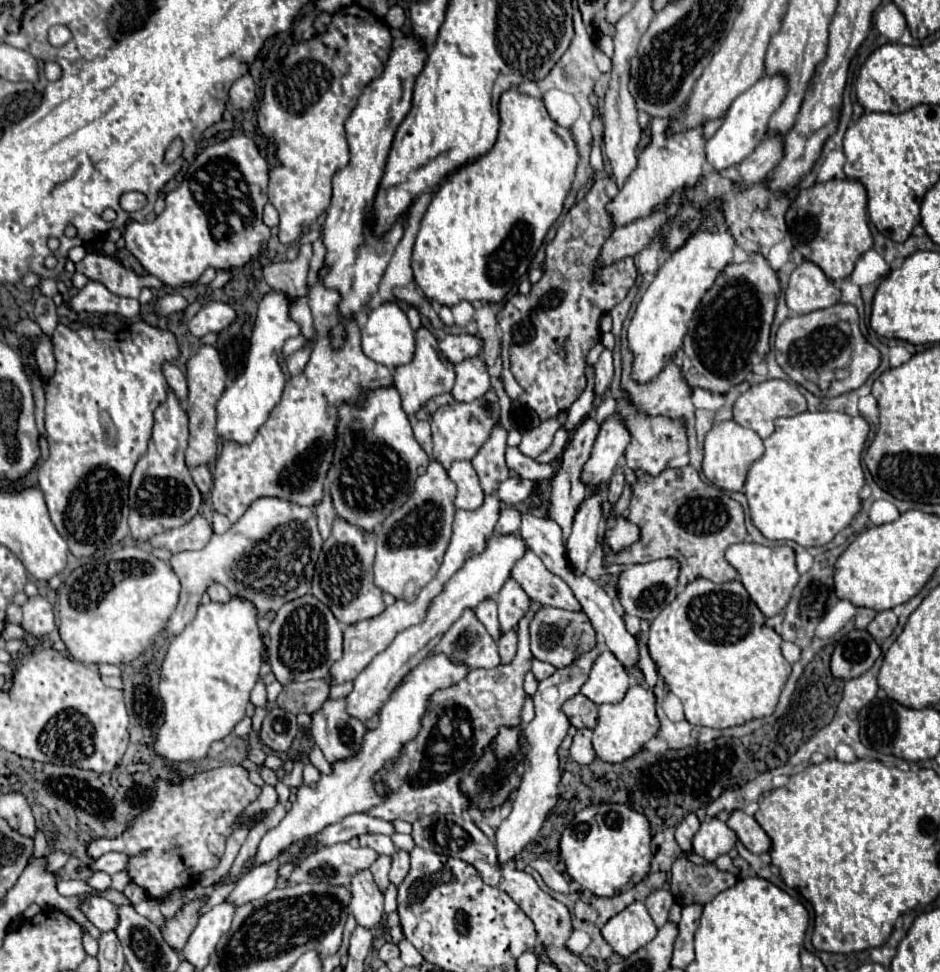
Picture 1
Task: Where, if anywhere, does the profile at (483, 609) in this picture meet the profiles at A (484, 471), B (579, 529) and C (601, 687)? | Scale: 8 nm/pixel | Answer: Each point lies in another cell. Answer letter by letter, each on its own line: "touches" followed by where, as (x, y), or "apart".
A: apart
B: apart
C: apart

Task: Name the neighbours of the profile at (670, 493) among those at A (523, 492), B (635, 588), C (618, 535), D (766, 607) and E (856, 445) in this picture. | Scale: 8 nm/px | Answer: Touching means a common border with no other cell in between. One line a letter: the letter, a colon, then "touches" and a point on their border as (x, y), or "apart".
A: apart
B: touches (662, 558)
C: touches (627, 545)
D: touches (726, 558)
E: touches (746, 513)

